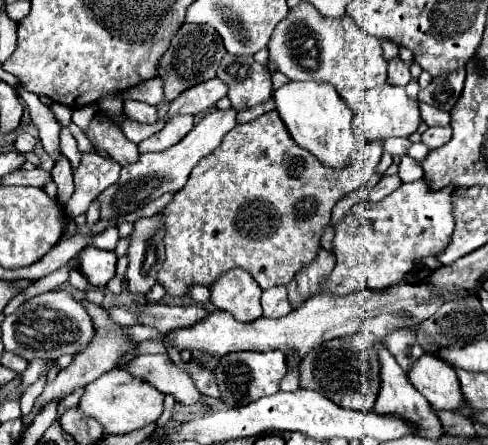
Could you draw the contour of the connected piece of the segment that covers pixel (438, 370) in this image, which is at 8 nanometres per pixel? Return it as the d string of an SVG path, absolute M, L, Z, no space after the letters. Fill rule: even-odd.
M423 353L407 373L413 387L435 409L457 409L459 407L459 381L455 379L453 367L437 359L433 353Z

